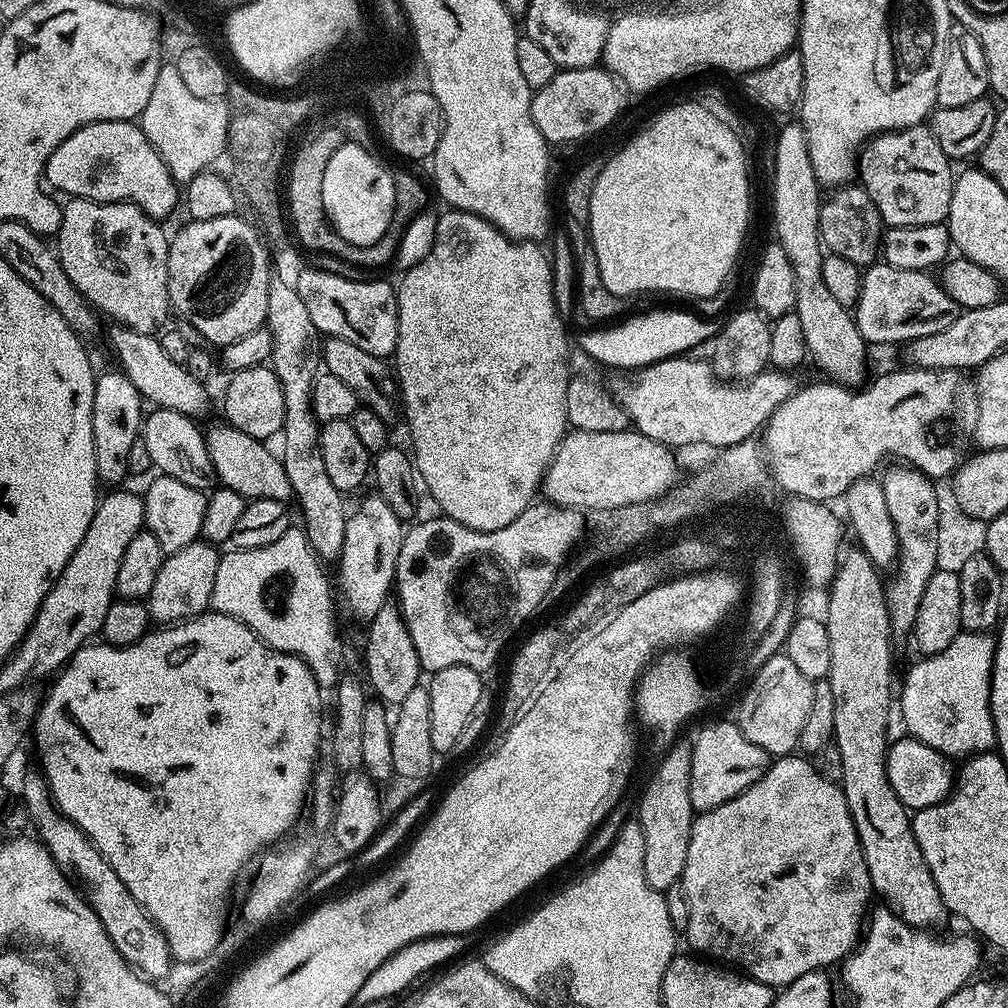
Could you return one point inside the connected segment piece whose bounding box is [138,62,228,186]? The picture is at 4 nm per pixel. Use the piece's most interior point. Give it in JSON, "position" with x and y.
{"position":[189,133]}

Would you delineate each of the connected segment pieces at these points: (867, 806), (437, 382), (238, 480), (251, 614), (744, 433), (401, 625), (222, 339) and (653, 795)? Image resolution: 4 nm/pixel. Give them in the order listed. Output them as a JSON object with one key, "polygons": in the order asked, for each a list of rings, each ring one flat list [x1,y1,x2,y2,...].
{"polygons":[[[853,546,852,549,843,553,842,559,836,570,836,577,832,580,830,587,827,589,828,595,828,618,826,617,826,625,829,632,830,642,830,666,827,679,830,682,830,690,834,690,834,743,838,746,838,754,842,754,842,778,839,783,844,790,846,798,846,806,852,815,852,821,856,827,858,834,858,842,860,849,864,855,866,862,866,870,870,874,870,882,872,883,873,893,877,897,881,896,883,907,889,908,895,916,902,918,904,924,909,924,915,928,923,928,925,930,939,929,939,924,944,919,949,919,950,913,942,902,942,898,938,894,938,886,934,882,934,874,930,874,930,866,926,866,926,858,922,854,922,850,918,846,918,842,914,838,914,830,912,829,912,816,909,809,898,798,898,794,894,794,894,786,890,786,888,781,888,749,890,747,890,735,888,736,888,715,894,712,894,684,892,688,892,643,894,637,892,635,892,627,890,626,890,618,888,617,888,603,884,597,885,581,880,580,881,573,872,565,867,554,860,550,859,547]],[[448,210,436,224,432,245,428,253,401,278,396,288,398,306,398,342,394,353,394,376,398,381,398,396,402,401,402,416,408,419,412,431,411,455,423,487,432,495,439,511,449,520,456,520,462,526,475,532,493,532,510,526,522,510,537,499,548,466,560,449,570,425,566,414,566,390,570,379,568,372,568,336,564,333,565,321,556,308,554,286,552,285,552,261,549,253,540,249,536,242,512,240,497,228,472,212]],[[227,422,219,423,204,432,204,442,206,450,210,450,210,462,214,462,216,480,248,500,291,501,290,479,286,476,281,457,275,451,272,453,265,441,250,438,250,434,242,434,242,430]],[[289,526,286,534,282,534,282,538,278,538,278,542,270,542,270,546,258,546,258,550,242,550,237,548,235,550,225,551,218,562,218,574,214,574,214,590,212,591,211,607,217,612,226,614,230,618,234,618,238,622,242,622,250,630,254,630,254,634,259,640,264,641,269,648,273,648,275,652,289,652,295,656,300,656,312,668,314,678,320,684,321,689,332,690,335,689,338,681,341,679,342,673,336,663,340,660,340,636,336,633,336,622,334,620,336,614,332,610,332,592,334,596,334,588,328,585,328,576,324,573,325,565,322,563,320,556,317,555,315,549,312,547,308,536,303,527]],[[685,354,660,360,648,367,629,371,621,380,610,384,610,391,627,414,631,427,659,444,681,450,687,444,705,444,711,450,734,446,751,440,768,423,770,414,798,390,798,383,788,370,765,370,743,382,720,379,707,359,695,360,695,355]],[[389,602,382,606,382,610,378,610,378,614,374,614,372,620,367,621,366,628,368,628,368,637,364,640,364,668,368,671,368,680,367,683,370,685,372,683,372,688,377,692,379,699,383,701,385,705,395,706,402,702,402,698,407,698,410,695,410,690,414,690,421,683,420,676,422,677,422,669,420,663,418,662,418,650,414,650,414,642,410,638,410,630,406,630,406,622,402,618,399,607,395,603]],[[237,214,234,216,227,216,226,218,210,218,209,220,188,220,185,223,185,228,180,228,171,237,168,246,168,302,171,311,177,317,187,320,194,326,194,329,201,332,205,341,209,345,217,344,223,346,234,342,238,338,243,338,245,334,250,334,250,330,258,330,265,327,265,320,267,318,267,288,270,279,270,252,266,247,265,241,262,239,261,233,256,232,247,224,242,218,243,215]],[[677,742,659,758,660,768,652,772,652,784,644,788,644,837,646,854,644,869,646,882,652,888,669,890,677,887,684,874,684,855,690,850,690,834,694,813,690,802,690,762,692,761,691,743]]]}

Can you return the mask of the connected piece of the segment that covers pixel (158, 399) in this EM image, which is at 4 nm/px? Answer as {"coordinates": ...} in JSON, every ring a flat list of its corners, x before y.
{"coordinates":[[112,326,108,332,108,344,116,355,119,371,124,373,149,405,174,410,184,416,200,418,208,408,208,392,205,381,194,378,185,365,174,362,162,350,159,339,153,334,142,334,123,326]]}

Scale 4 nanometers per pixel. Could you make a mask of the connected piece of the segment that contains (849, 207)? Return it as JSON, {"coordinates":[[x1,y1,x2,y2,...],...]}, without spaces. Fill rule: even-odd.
{"coordinates":[[856,182,829,191,820,206,820,242,831,255,846,258,858,266,877,263,882,252,882,237,886,231,878,206,870,202,870,194]]}

